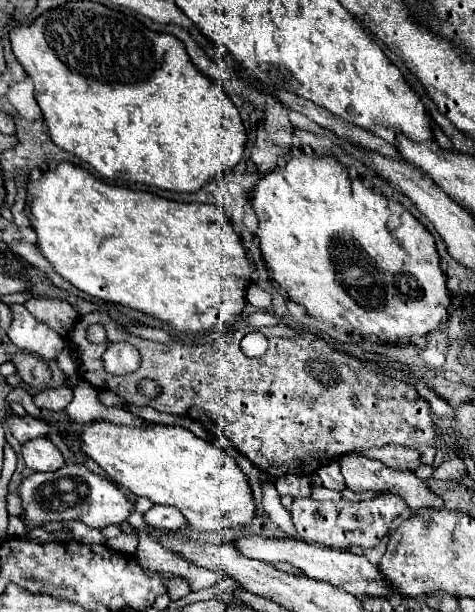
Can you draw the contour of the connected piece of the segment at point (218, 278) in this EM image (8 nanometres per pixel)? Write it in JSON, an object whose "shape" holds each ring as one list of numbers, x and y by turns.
{"shape":[[62,162,62,164,56,164,54,168,48,168,46,172,42,172,42,176,38,180,28,180,28,184,26,184,26,216,30,218,30,224,38,236,36,246,40,248,42,256,54,266,54,270,62,278,66,278,72,286,76,286,78,290,82,290,90,296,96,296,96,298,102,298,108,302,116,302,122,306,132,306,132,308,146,312,154,318,160,318,160,320,168,322,170,326,174,326,176,330,188,332,188,334,198,334,198,332,210,330,220,324,232,324,234,318,242,312,242,308,246,304,246,286,250,282,254,268,246,260,246,248,242,246,240,236,232,230,232,222,225,217,223,210,220,210,216,204,174,202,174,200,154,196,150,192,122,188,122,186,110,186,110,184,94,178,88,170,84,170,72,162]]}

